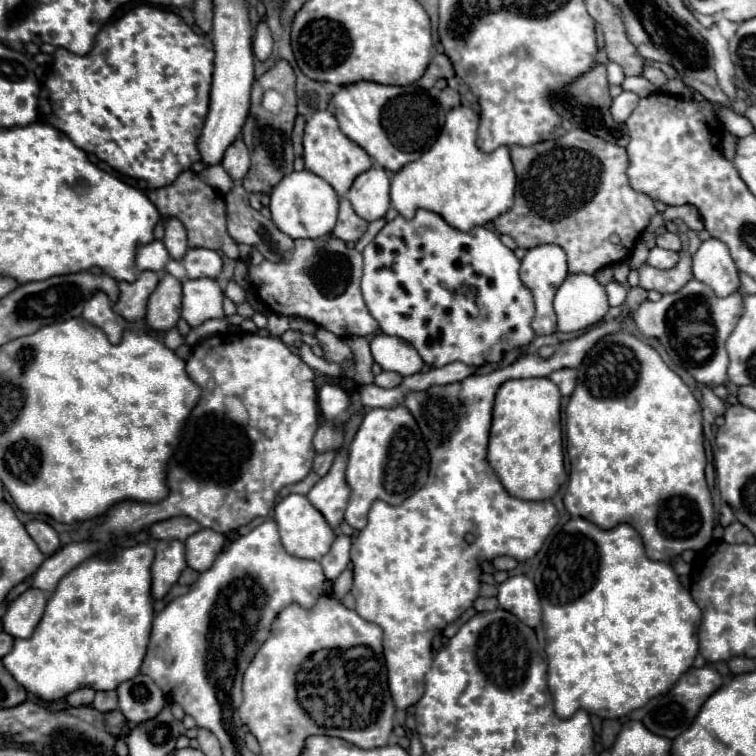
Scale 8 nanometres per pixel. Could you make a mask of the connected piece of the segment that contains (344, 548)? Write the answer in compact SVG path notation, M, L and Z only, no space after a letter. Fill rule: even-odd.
M339 536L331 550L321 558L323 572L329 580L335 580L347 566L349 566L349 550L351 550L351 538L349 536Z

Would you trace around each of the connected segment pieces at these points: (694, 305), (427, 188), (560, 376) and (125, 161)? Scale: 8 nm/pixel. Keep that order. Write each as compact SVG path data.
M693 278L675 294L663 294L657 302L645 300L635 312L635 322L643 336L657 338L673 362L683 366L699 384L725 384L729 362L725 340L743 314L743 298L741 290L717 298L707 284Z
M467 106L449 110L447 122L431 150L419 160L409 162L403 170L395 172L391 180L391 204L407 220L419 208L439 214L449 226L469 232L475 226L485 226L513 206L515 196L515 170L509 158L509 148L485 154L477 148L479 114Z
M561 368L549 376L549 380L553 380L559 386L563 396L569 396L573 392L575 378L577 378L577 370L573 370L573 368Z
M143 4L143 6L137 6L137 8L129 10L121 18L105 24L99 30L99 34L95 38L95 46L91 48L89 54L79 56L79 54L71 54L67 50L63 50L63 48L57 48L57 52L53 54L52 67L46 79L47 81L42 85L39 94L39 112L41 112L41 116L47 124L51 124L57 130L61 130L63 134L67 134L71 138L71 142L75 146L79 146L81 150L85 150L89 154L95 154L97 158L101 158L103 162L107 162L111 168L115 168L121 174L127 174L127 176L137 178L137 180L145 180L151 190L163 188L163 186L173 184L181 172L189 170L191 164L201 160L201 154L193 152L193 142L197 142L201 138L201 130L203 130L203 124L205 124L205 116L207 116L207 108L209 108L214 60L215 52L213 44L211 44L211 38L199 36L197 32L193 32L183 22L183 18L175 12Z

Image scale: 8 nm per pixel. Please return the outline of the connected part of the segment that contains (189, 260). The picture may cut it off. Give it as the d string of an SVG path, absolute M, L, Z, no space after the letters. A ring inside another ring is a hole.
M195 248L183 256L189 278L217 278L221 272L221 256L215 250Z

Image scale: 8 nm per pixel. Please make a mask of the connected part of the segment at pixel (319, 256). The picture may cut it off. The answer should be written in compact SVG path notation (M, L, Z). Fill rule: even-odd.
M339 238L299 240L289 264L273 264L265 260L259 266L251 266L249 276L259 296L277 314L307 318L339 338L369 336L379 330L379 324L371 318L361 294L363 258Z

